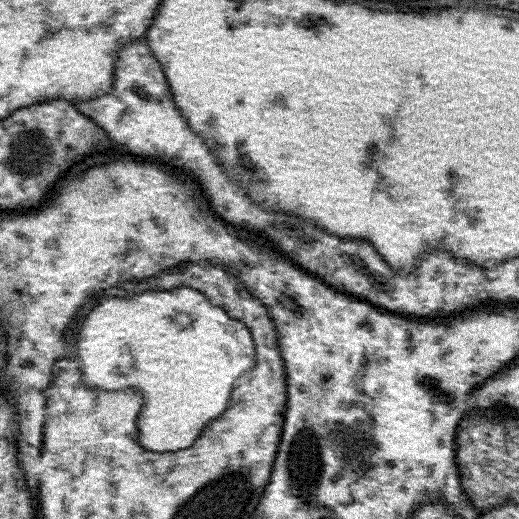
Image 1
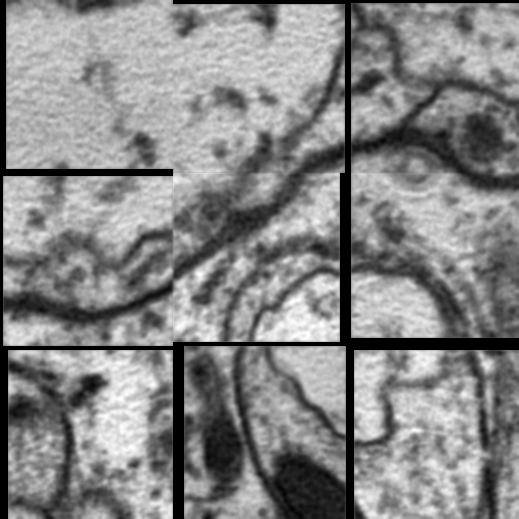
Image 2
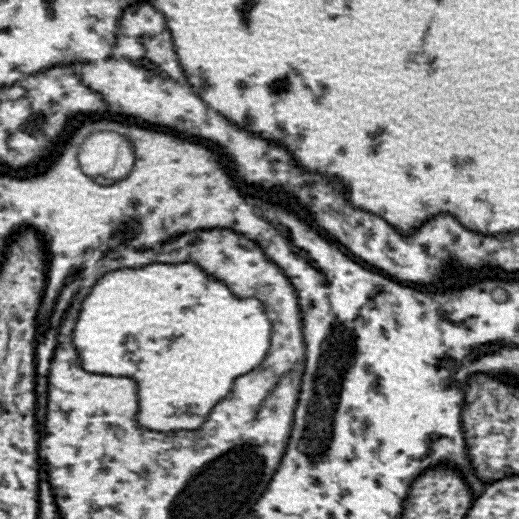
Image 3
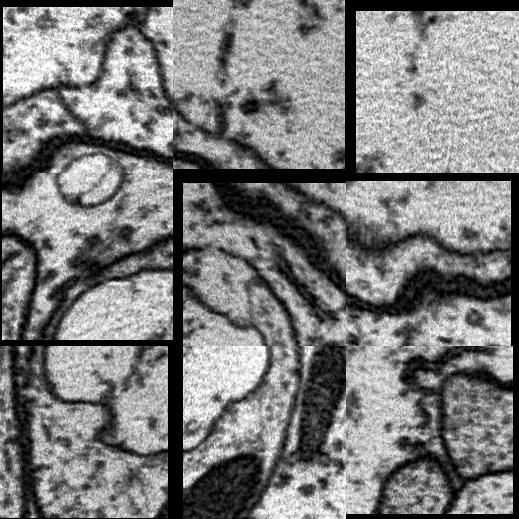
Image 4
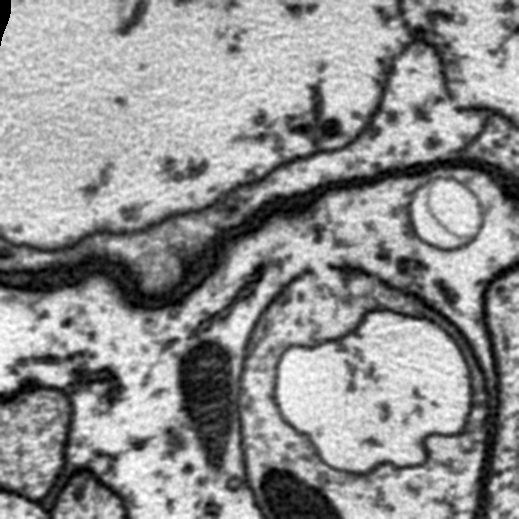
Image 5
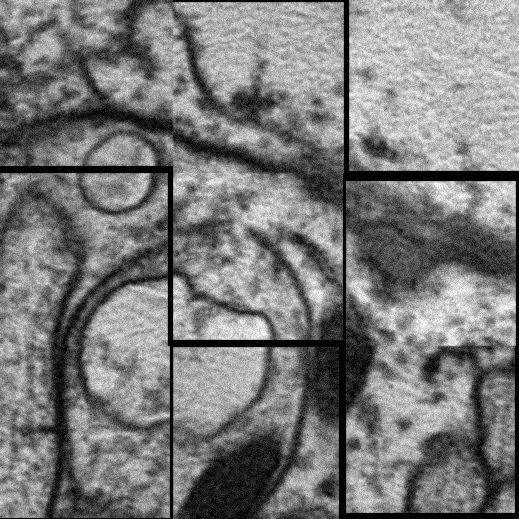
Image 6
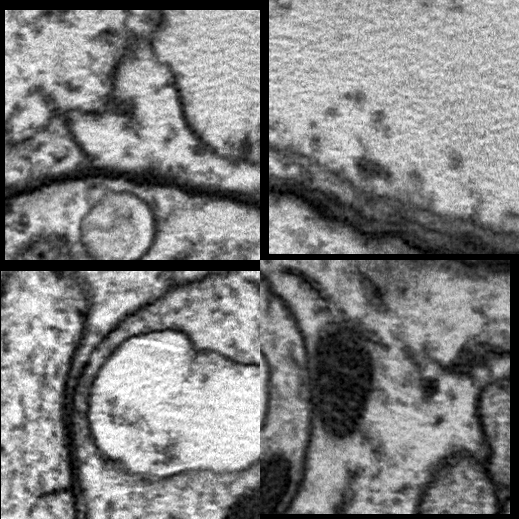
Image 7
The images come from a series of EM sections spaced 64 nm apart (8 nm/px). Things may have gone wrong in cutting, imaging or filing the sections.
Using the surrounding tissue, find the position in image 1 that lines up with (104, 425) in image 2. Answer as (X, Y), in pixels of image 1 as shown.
(420, 424)

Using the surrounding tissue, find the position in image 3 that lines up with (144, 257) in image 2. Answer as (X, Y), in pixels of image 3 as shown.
(382, 237)

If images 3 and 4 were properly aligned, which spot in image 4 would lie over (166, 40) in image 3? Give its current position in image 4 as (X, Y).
(154, 74)

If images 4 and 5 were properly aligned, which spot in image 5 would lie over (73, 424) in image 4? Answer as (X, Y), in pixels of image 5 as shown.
(440, 453)

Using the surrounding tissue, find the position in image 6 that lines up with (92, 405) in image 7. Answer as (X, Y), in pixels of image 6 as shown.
(85, 346)

